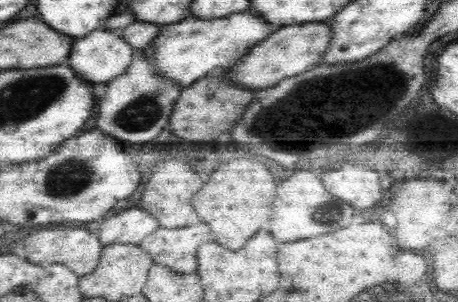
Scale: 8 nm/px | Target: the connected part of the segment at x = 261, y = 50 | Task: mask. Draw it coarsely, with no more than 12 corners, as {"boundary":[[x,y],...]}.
{"boundary":[[328,21],[281,26],[219,73],[267,89],[321,64]]}

